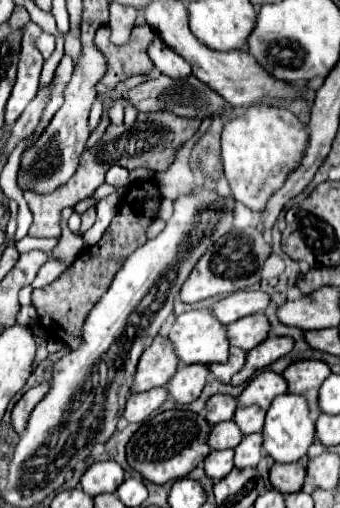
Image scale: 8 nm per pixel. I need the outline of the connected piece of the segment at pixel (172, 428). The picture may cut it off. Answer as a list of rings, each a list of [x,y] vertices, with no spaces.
[[[167,410],[143,422],[127,444],[127,462],[145,480],[165,484],[187,476],[211,452],[207,446],[209,424],[203,416],[189,410]]]

